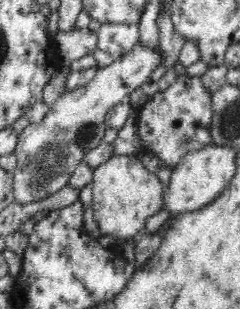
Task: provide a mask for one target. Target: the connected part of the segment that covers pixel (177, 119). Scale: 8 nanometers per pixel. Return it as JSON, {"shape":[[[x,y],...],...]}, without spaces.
{"shape":[[[187,74],[178,76],[175,83],[168,89],[157,92],[151,99],[146,100],[146,102],[138,108],[137,129],[144,150],[149,155],[157,156],[171,170],[178,166],[178,162],[180,162],[186,154],[212,144],[210,122],[212,122],[211,92],[204,87],[200,77],[190,77]]]}

